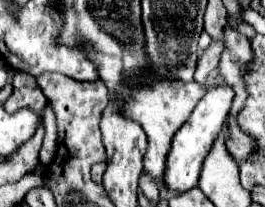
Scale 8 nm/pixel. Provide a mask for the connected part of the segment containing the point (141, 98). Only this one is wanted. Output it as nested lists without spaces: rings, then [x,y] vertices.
[[[215,68],[209,76],[205,86],[203,84],[185,84],[185,82],[165,82],[165,80],[155,80],[151,78],[151,86],[145,88],[135,88],[135,92],[131,94],[131,98],[125,102],[123,112],[125,116],[133,118],[135,122],[145,126],[145,134],[149,138],[149,142],[159,142],[161,140],[161,158],[163,158],[163,176],[165,176],[165,168],[167,168],[167,156],[171,150],[171,140],[175,136],[175,132],[181,128],[181,124],[189,118],[189,114],[193,112],[193,108],[197,106],[197,102],[203,98],[203,94],[215,84],[215,78],[219,76],[219,68]]]

